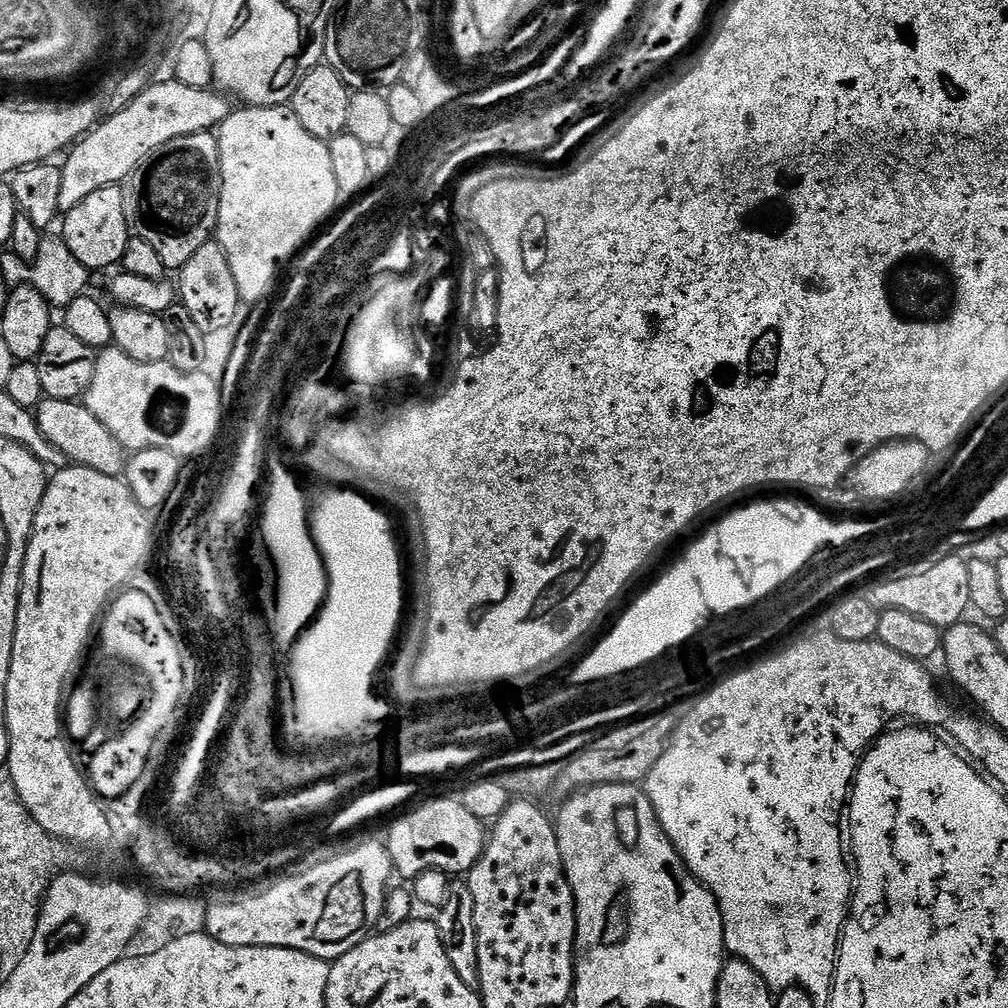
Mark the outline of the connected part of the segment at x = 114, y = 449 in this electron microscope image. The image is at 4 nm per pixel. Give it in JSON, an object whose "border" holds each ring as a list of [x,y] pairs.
{"border":[[[45,398],[36,405],[34,415],[44,437],[55,446],[57,453],[59,453],[61,457],[69,456],[69,458],[72,459],[69,461],[71,461],[73,465],[82,468],[93,468],[107,476],[119,477],[121,473],[123,473],[126,463],[126,449],[124,445],[120,444],[118,438],[114,438],[114,434],[112,434],[80,400]]]}

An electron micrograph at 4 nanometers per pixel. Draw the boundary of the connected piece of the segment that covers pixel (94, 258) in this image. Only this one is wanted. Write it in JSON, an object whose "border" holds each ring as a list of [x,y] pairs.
{"border":[[[119,187],[94,190],[94,194],[82,198],[82,202],[71,208],[63,219],[62,237],[71,253],[82,262],[82,266],[95,270],[95,268],[108,268],[111,264],[114,266],[120,264],[130,239],[130,229],[126,222],[124,194]]]}

